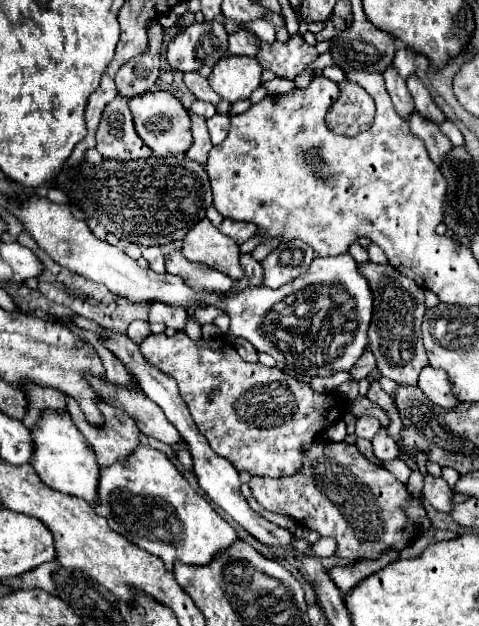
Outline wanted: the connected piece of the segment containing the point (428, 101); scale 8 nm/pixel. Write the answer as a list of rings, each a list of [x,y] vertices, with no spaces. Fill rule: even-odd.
[[[410,74],[408,76],[408,90],[414,98],[414,104],[416,104],[416,112],[420,112],[422,116],[430,118],[432,122],[440,124],[446,116],[442,114],[442,110],[436,106],[436,102],[432,100],[430,92],[426,90],[426,86],[422,84],[422,80],[416,76],[416,74]]]

